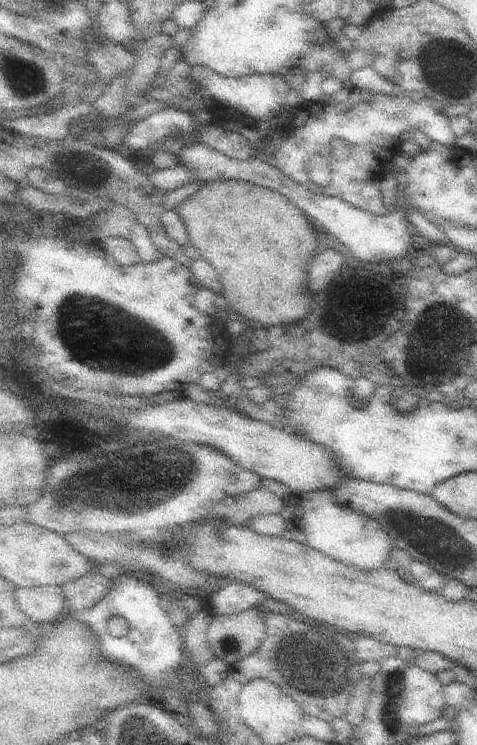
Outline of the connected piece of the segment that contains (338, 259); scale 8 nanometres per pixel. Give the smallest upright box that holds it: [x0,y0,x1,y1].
[308,248,346,297]

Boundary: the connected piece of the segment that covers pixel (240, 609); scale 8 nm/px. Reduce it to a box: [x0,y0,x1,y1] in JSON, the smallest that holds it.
[207,581,269,616]

